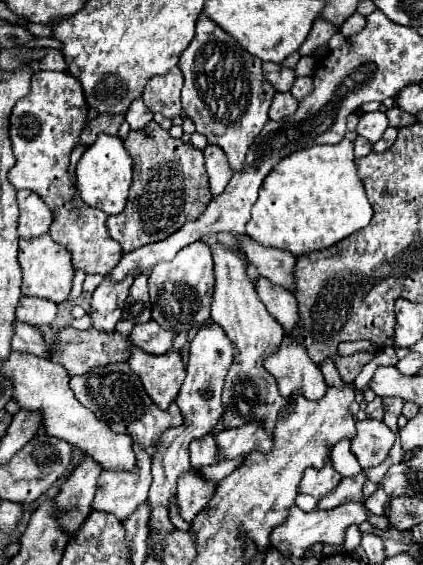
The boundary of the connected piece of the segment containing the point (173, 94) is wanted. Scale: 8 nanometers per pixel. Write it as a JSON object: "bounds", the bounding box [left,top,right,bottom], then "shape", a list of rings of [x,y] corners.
{"bounds":[143,66,183,118],"shape":[[[179,66],[171,68],[163,76],[153,76],[143,92],[143,102],[151,112],[161,112],[167,118],[181,116],[181,88],[183,72]]]}

